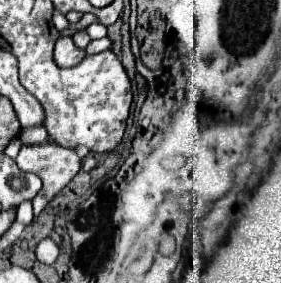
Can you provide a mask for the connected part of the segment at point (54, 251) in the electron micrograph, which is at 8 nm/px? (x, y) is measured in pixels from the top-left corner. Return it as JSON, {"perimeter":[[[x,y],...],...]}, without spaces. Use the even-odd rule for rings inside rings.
{"perimeter":[[[43,239],[39,245],[37,245],[37,249],[35,249],[35,253],[37,253],[37,259],[41,261],[41,263],[45,263],[45,265],[53,265],[55,261],[57,261],[57,257],[59,257],[59,245],[53,241],[53,239]]]}

